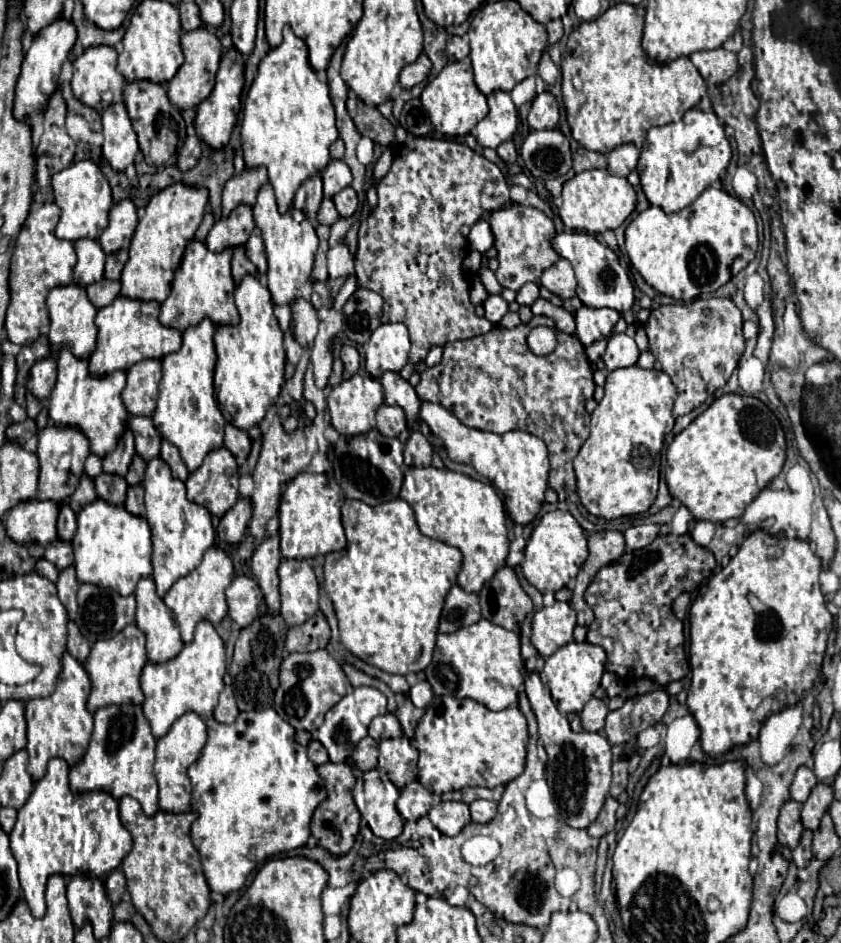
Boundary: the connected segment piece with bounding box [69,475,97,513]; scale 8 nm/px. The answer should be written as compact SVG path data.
M83 475L79 487L75 489L75 493L73 493L71 499L69 499L69 507L71 507L75 513L79 513L87 503L93 503L95 499L97 499L97 493L95 493L93 479L89 479L87 475Z

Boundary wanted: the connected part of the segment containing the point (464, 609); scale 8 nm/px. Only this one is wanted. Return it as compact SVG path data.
M453 585L443 605L439 633L455 633L457 629L473 625L479 619L481 619L481 607L477 595L463 591L459 585Z

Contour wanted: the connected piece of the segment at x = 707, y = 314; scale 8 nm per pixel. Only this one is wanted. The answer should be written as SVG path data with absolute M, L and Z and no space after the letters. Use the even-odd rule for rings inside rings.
M695 299L685 305L661 305L651 311L649 323L645 327L645 333L649 337L649 351L655 355L655 369L665 371L673 385L677 387L677 401L675 401L675 417L691 413L695 407L699 407L709 395L713 395L717 389L721 389L731 373L735 371L739 357L745 351L745 339L743 339L743 319L741 311L735 307L731 299Z

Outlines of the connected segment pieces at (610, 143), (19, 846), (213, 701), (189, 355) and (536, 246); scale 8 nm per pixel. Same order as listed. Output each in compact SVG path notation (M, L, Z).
M619 3L601 17L581 23L567 39L561 59L567 121L573 139L591 151L605 155L623 143L641 147L651 127L679 121L707 91L689 57L671 63L651 61L641 49L641 33L643 15L633 5Z
M51 759L47 773L35 783L27 803L19 809L17 823L11 831L11 851L19 865L19 881L31 915L45 915L45 883L51 875L87 875L89 879L105 879L131 851L131 835L119 821L119 803L105 791L91 791L75 797L69 789L69 765L63 759Z
M209 621L197 625L197 633L191 643L183 645L183 651L161 665L147 663L141 673L141 691L145 695L143 713L151 725L155 739L161 739L171 725L185 713L193 711L207 717L217 707L217 697L223 691L225 675L225 645Z
M203 319L199 325L189 327L183 333L183 347L177 353L161 359L163 379L159 383L157 409L151 417L161 439L173 443L179 449L189 473L203 463L207 453L215 451L215 447L223 447L225 419L215 403L213 393L213 371L217 361L213 333L215 325L209 319Z
M509 207L495 211L489 219L493 235L495 235L495 247L497 247L497 261L499 269L495 271L495 277L501 287L507 287L511 291L519 291L525 283L533 281L539 283L539 277L545 269L549 269L557 259L557 251L551 247L551 239L555 237L555 225L553 221L533 207Z

